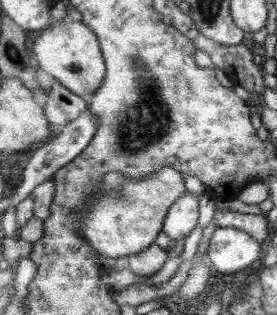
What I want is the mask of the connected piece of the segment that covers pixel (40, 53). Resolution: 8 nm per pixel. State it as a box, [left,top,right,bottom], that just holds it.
[29,16,106,97]

